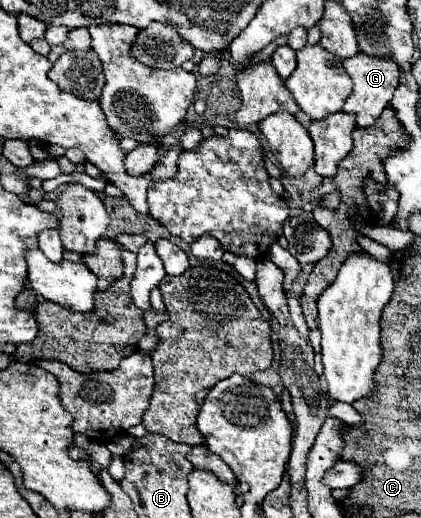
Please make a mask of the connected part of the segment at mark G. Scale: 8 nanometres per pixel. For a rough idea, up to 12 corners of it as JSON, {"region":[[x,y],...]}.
{"region":[[357,53],[343,61],[353,93],[343,111],[375,123],[399,85],[391,57]]}

